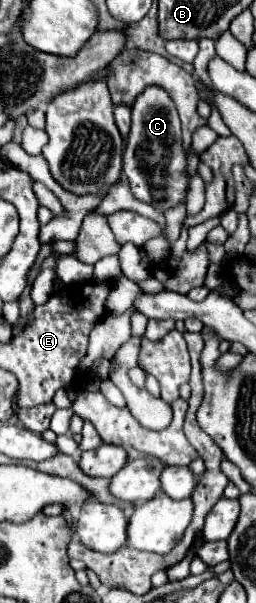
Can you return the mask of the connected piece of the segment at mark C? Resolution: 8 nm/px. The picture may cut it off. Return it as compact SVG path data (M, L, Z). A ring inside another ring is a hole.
M158 85L146 87L132 105L132 127L124 149L124 175L130 181L130 191L140 201L174 201L170 197L184 197L190 185L178 111L170 93ZM150 181L164 183L152 185Z

